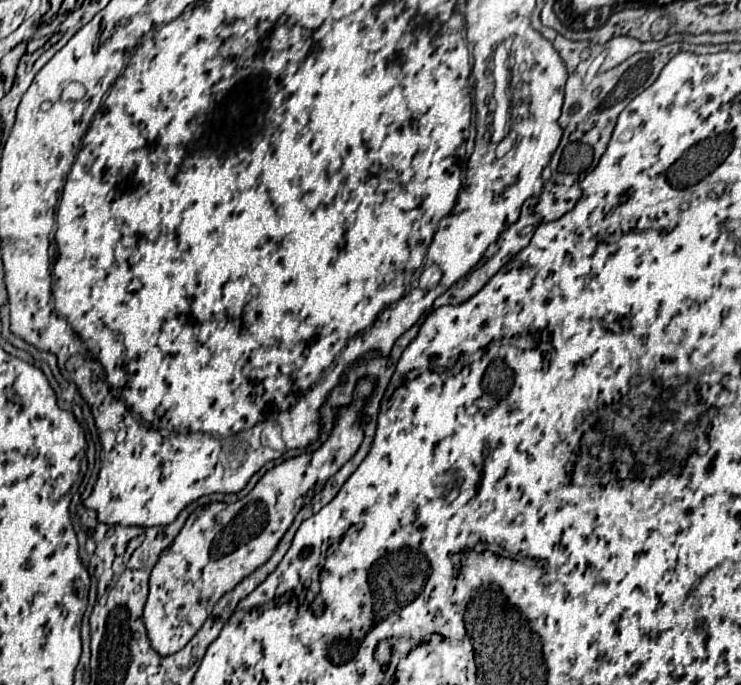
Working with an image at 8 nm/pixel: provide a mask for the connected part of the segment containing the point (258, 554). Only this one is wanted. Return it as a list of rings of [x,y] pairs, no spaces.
[[[362,379],[356,387],[356,399],[350,407],[340,411],[340,419],[328,441],[314,453],[288,459],[270,469],[248,497],[236,503],[210,503],[204,513],[192,513],[174,539],[174,543],[160,555],[160,561],[150,575],[150,595],[144,607],[144,623],[152,649],[160,657],[178,653],[204,625],[220,597],[248,577],[256,567],[264,565],[280,539],[286,535],[298,511],[314,499],[326,481],[352,459],[362,443],[360,409],[372,393],[374,383]]]

